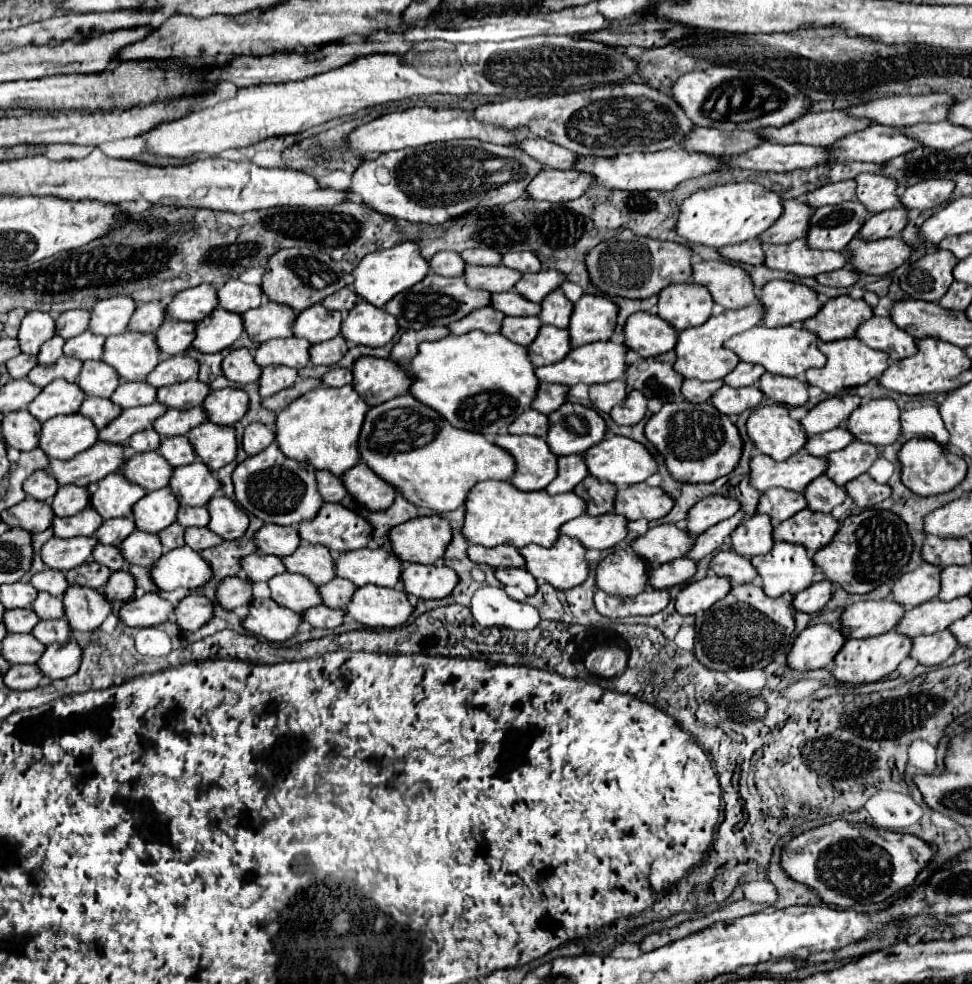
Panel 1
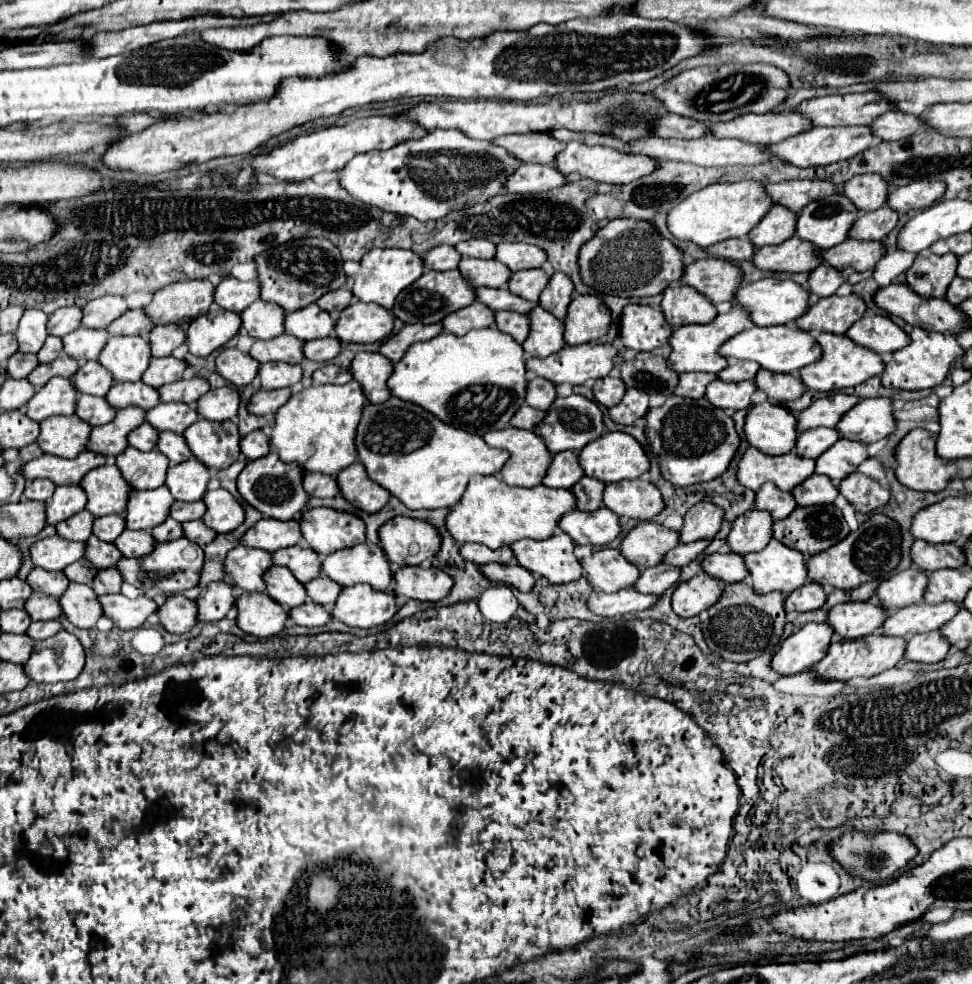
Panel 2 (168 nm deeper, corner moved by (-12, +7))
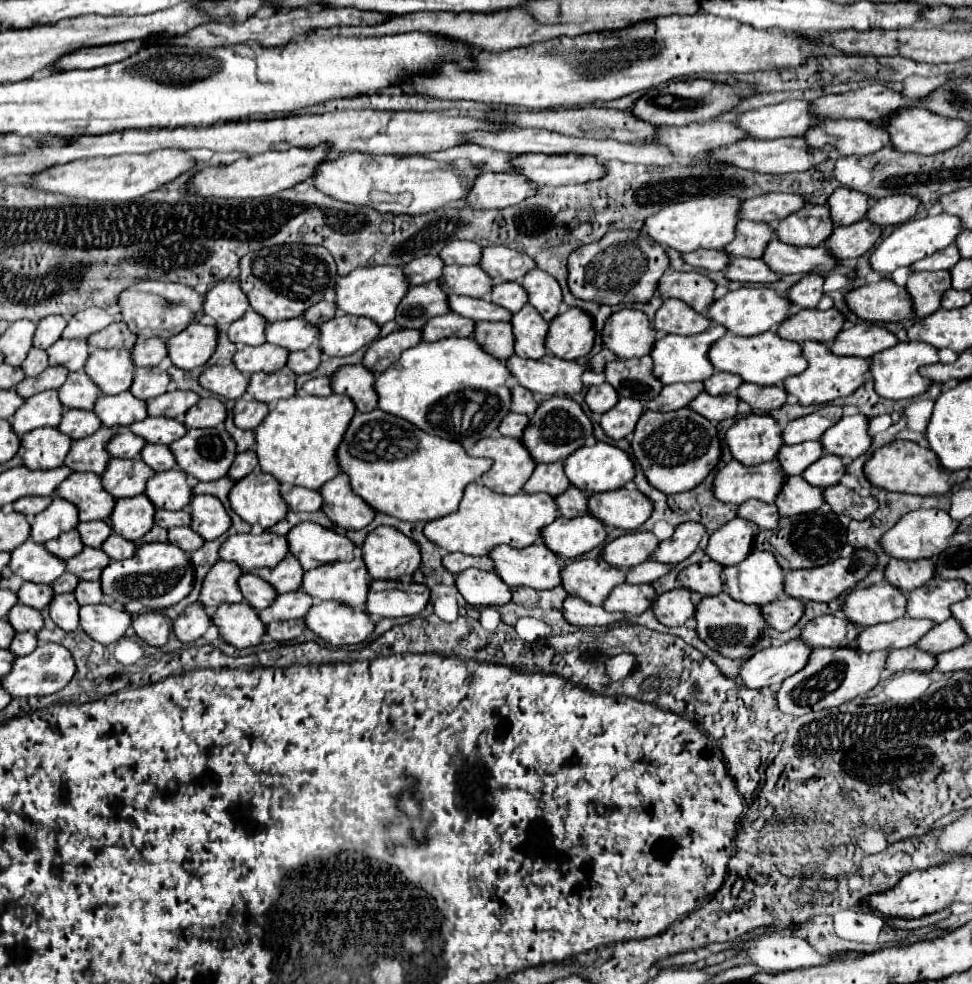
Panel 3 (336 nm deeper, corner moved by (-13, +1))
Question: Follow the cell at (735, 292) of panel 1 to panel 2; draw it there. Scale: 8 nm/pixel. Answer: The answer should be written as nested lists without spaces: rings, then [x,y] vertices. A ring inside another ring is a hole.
[[[707,257],[689,263],[681,281],[707,295],[717,305],[735,299],[735,293],[743,281],[743,269],[725,259]]]

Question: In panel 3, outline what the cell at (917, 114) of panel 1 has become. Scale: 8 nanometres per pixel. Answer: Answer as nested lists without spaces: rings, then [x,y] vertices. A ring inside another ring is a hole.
[[[784,101],[752,109],[738,115],[734,125],[754,139],[798,137],[798,133],[806,133],[812,123],[810,113],[806,113],[806,103],[808,101]]]

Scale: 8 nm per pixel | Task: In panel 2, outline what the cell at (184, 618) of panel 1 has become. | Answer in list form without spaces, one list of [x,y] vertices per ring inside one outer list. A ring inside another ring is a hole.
[[[171,595],[167,603],[159,607],[157,615],[161,619],[161,625],[171,633],[187,633],[199,623],[197,605],[185,595]]]

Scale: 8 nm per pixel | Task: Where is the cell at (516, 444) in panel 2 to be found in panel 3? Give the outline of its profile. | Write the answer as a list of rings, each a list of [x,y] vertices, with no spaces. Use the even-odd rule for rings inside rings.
[[[490,437],[478,441],[472,449],[468,449],[470,457],[488,457],[492,459],[492,467],[478,481],[488,489],[504,495],[514,495],[522,491],[522,485],[528,481],[534,471],[534,461],[526,453],[526,447],[520,439],[510,437]]]

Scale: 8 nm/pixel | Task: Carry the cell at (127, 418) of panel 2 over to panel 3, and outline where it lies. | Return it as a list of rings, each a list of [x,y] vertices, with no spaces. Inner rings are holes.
[[[100,427],[94,435],[74,441],[70,453],[64,459],[64,465],[72,471],[86,471],[86,473],[100,475],[106,469],[110,459],[110,455],[106,455],[106,441],[116,431],[118,431],[116,427],[114,429]]]

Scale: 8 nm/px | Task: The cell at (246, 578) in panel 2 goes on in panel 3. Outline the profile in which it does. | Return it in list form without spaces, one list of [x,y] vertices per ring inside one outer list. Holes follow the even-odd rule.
[[[218,561],[208,575],[204,577],[202,591],[198,597],[198,603],[206,609],[206,613],[214,613],[214,609],[222,603],[238,603],[242,601],[242,595],[238,593],[238,581],[242,573],[238,573],[238,565],[230,565],[228,561]]]

